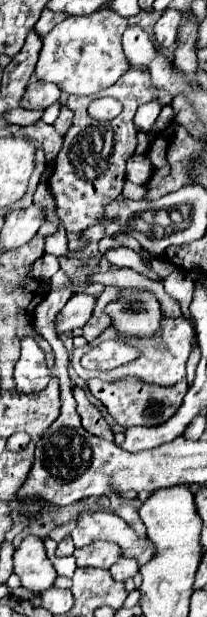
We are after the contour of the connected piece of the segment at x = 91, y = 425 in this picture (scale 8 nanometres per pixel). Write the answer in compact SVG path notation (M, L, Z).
M73 385L73 395L75 395L75 401L77 401L77 413L79 413L79 417L81 417L83 427L85 427L89 433L97 435L97 437L103 437L103 439L107 439L107 441L113 441L115 435L113 435L111 425L105 421L105 417L101 415L101 411L87 399L85 391L83 391L81 387Z

